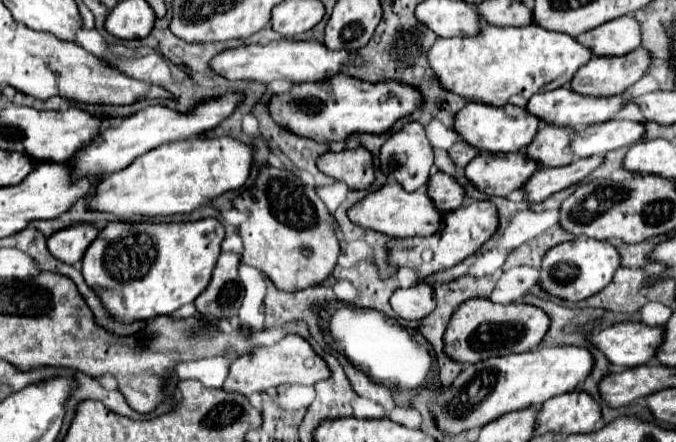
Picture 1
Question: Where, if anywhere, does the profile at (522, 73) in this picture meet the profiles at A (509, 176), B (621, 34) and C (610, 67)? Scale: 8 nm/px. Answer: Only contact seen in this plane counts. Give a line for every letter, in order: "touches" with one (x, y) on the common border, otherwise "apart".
A: apart
B: touches (585, 45)
C: touches (579, 67)

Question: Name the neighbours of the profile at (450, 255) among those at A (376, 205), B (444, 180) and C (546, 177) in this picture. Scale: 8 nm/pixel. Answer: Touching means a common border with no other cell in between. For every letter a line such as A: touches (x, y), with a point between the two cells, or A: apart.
A: touches (420, 236)
B: touches (455, 209)
C: apart

